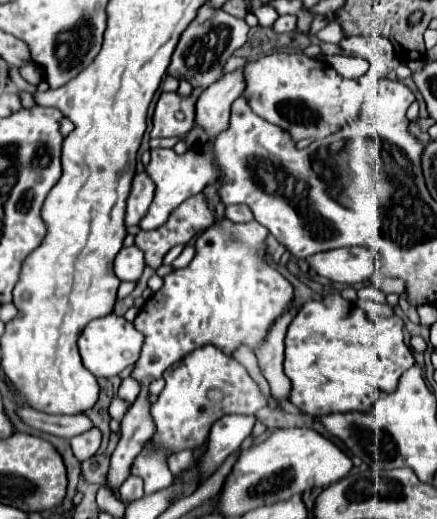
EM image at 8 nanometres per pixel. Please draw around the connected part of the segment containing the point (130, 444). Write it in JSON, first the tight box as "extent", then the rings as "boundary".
{"extent":[110,221,294,487],"boundary":[[[216,221],[196,239],[196,255],[190,265],[166,275],[164,287],[156,291],[140,309],[134,325],[144,333],[146,339],[140,361],[130,373],[132,379],[140,383],[140,395],[122,419],[122,437],[110,459],[110,487],[122,485],[122,481],[130,475],[132,461],[156,431],[150,415],[150,383],[160,379],[172,363],[208,343],[220,347],[228,355],[232,355],[240,343],[246,343],[250,349],[254,349],[268,331],[270,323],[292,301],[294,287],[264,259],[266,235],[268,231],[258,221]]]}

